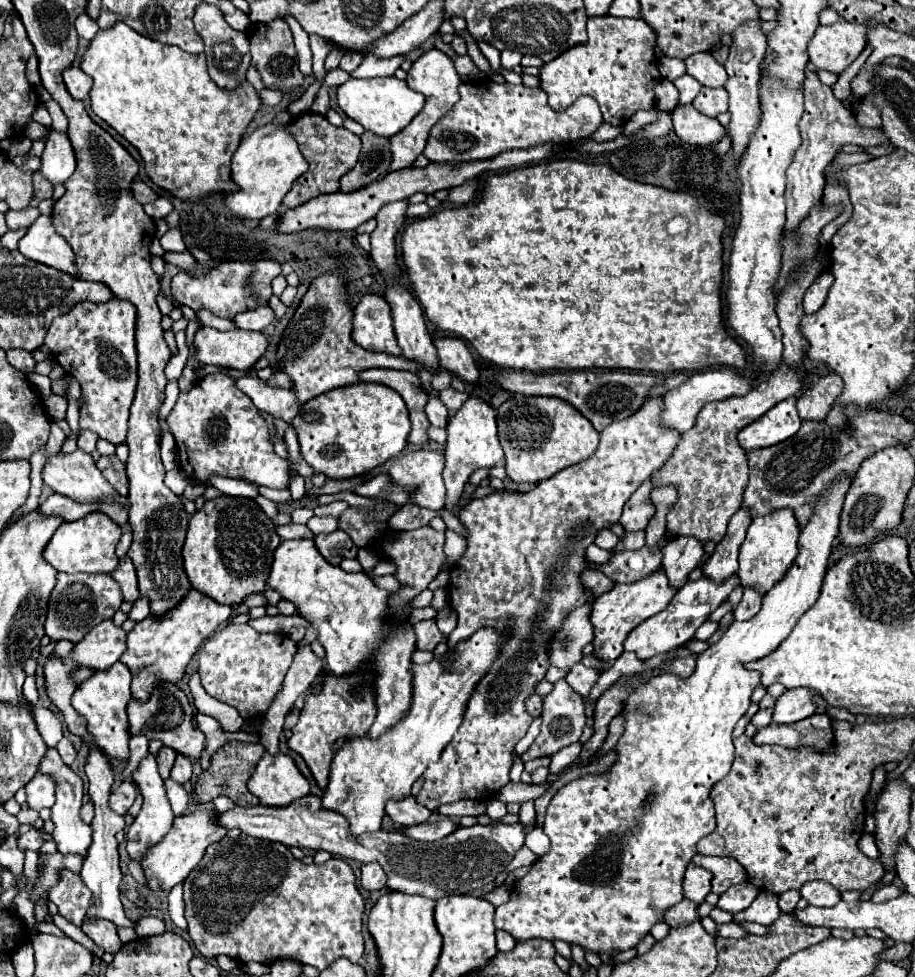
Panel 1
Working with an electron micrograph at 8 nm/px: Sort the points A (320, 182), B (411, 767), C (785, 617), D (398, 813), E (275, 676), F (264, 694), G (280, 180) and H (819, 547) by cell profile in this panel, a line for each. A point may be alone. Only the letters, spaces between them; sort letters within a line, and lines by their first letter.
A
B
C H
D
E F
G

